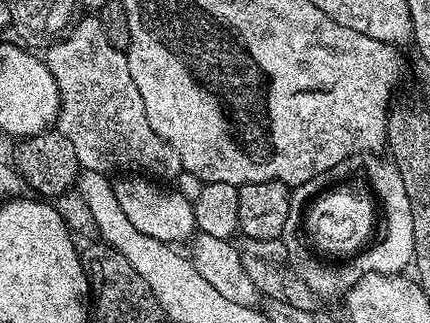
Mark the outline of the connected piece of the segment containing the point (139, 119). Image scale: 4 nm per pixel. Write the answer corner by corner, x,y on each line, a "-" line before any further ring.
89,16
93,17
78,20
43,53
45,66
55,79
55,87
59,87
61,109
55,122
57,132
75,147
81,169
106,175
112,174
112,169
147,171
153,179
175,179
183,172
181,160
166,141
151,131
139,87
131,79
128,56
120,49
107,47
100,16

